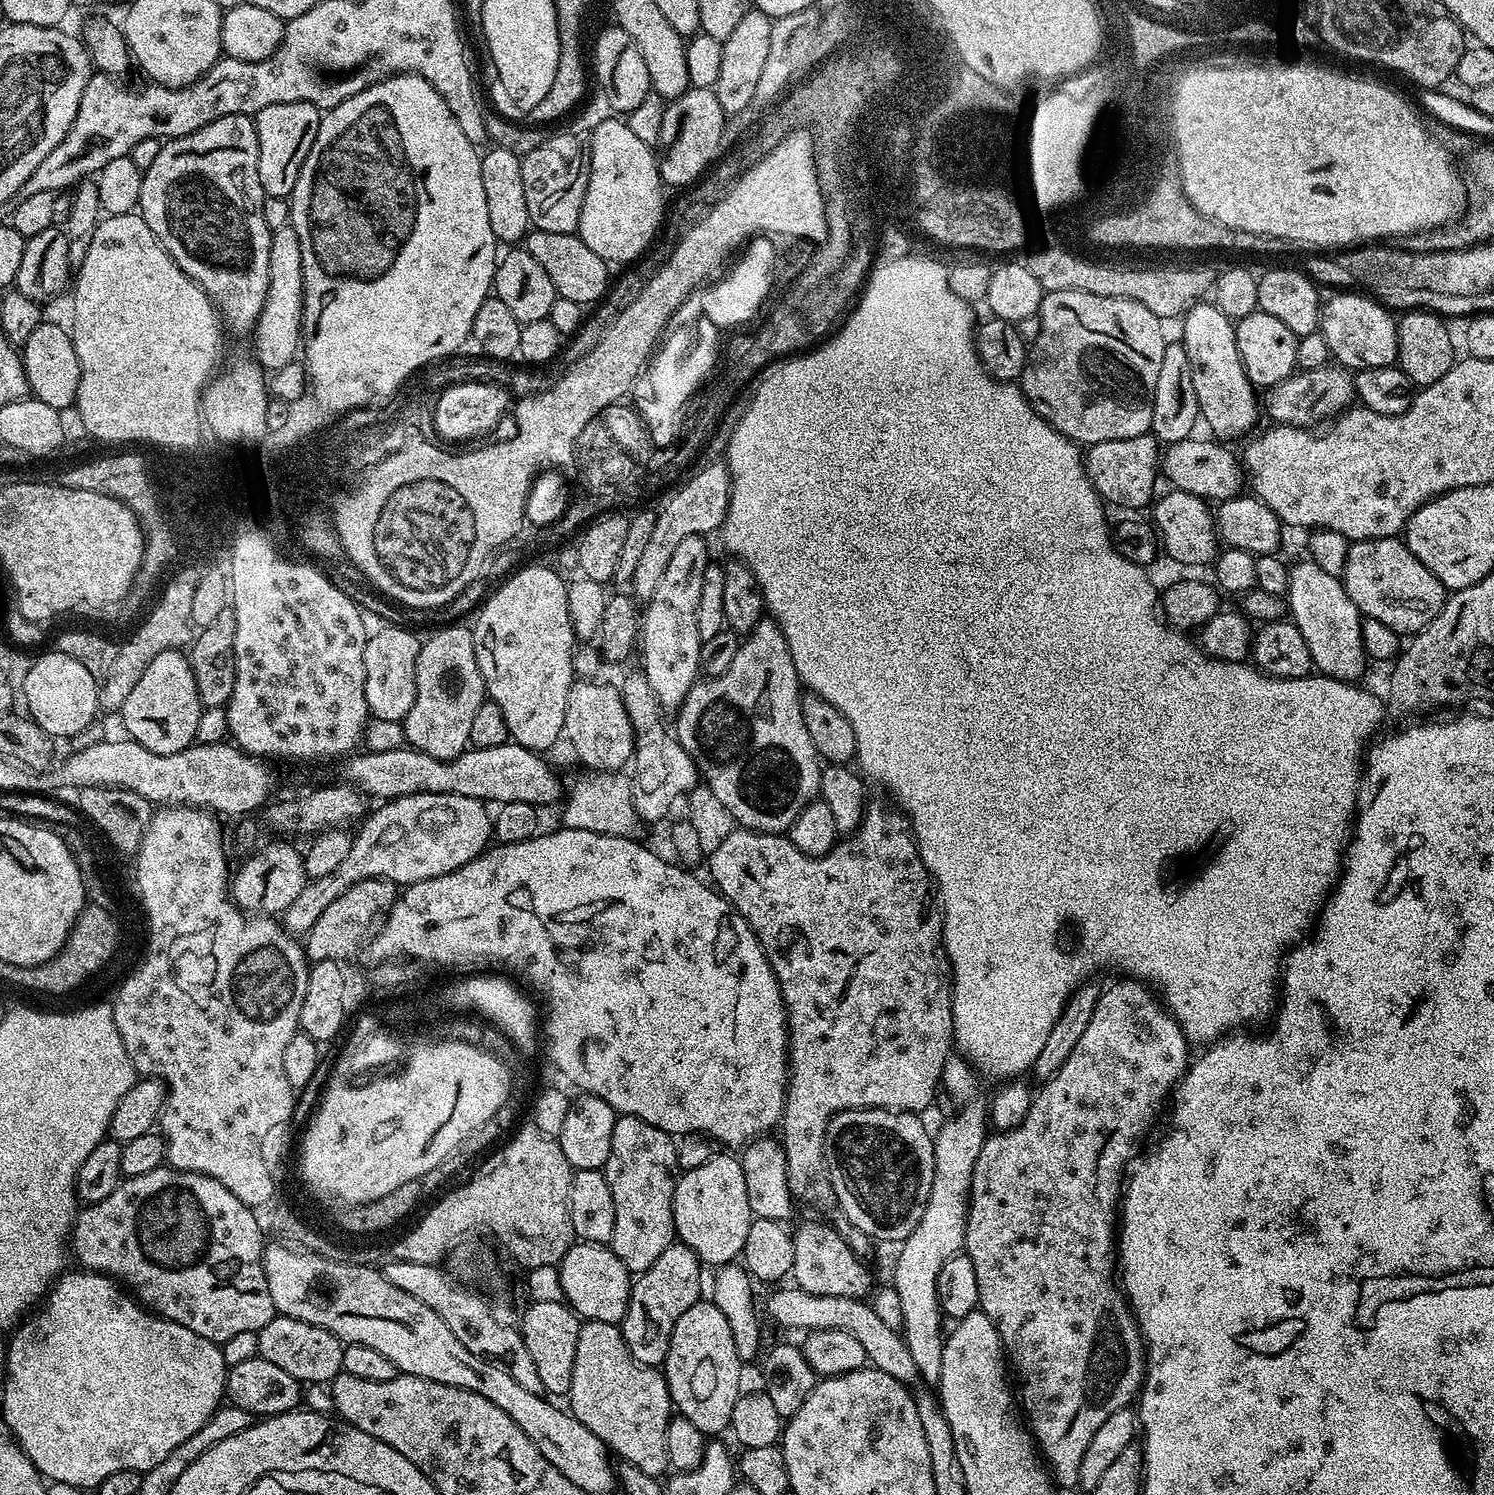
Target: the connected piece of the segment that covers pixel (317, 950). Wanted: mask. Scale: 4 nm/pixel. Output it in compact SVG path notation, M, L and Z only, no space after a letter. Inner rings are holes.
M377 877L348 887L326 906L322 916L315 920L314 926L306 934L305 955L314 962L324 959L345 962L361 948L365 939L365 942L369 939L368 932L374 922L395 904L397 895L398 886L392 880L382 881Z

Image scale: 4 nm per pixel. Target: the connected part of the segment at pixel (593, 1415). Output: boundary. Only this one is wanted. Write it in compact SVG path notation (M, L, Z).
M597 1320L581 1323L580 1333L578 1334L578 1351L574 1354L574 1378L572 1379L572 1385L566 1400L567 1403L572 1403L572 1408L570 1407L571 1415L576 1416L578 1422L582 1422L582 1426L586 1426L586 1430L590 1430L602 1443L607 1444L617 1457L630 1462L634 1466L638 1466L638 1470L646 1470L646 1474L657 1478L663 1477L664 1471L669 1471L670 1465L668 1463L668 1455L666 1454L666 1430L668 1429L668 1423L672 1421L674 1415L674 1405L668 1393L668 1384L664 1381L663 1371L659 1367L643 1364L633 1358L624 1341L624 1333L617 1325L598 1322Z

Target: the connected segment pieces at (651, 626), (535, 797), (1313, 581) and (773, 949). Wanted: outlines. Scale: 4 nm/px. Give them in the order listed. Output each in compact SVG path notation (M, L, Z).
M687 536L678 544L666 574L662 574L642 612L638 637L639 647L644 647L642 671L664 710L679 709L692 685L697 683L700 672L702 641L698 634L698 598L702 598L702 578L710 560L705 542L701 536Z
M508 741L502 746L468 748L450 760L431 758L411 747L387 747L380 752L351 755L346 761L345 781L377 800L396 799L414 793L452 793L478 797L485 802L509 804L526 802L543 808L563 797L564 785L544 756L521 744Z
M1304 558L1301 564L1289 567L1290 586L1287 602L1290 619L1302 630L1306 646L1310 646L1310 658L1317 673L1332 676L1335 680L1359 681L1364 672L1366 657L1362 644L1362 619L1360 611L1350 602L1339 576L1326 574L1325 570Z
M869 803L855 832L837 842L824 856L802 854L802 850L798 850L798 846L794 846L787 835L737 827L706 860L706 868L712 871L711 879L720 895L735 907L740 917L754 930L784 999L788 1021L788 1093L784 1099L782 1143L788 1171L788 1188L792 1192L793 1201L800 1203L801 1200L820 1212L828 1212L837 1207L834 1186L828 1177L828 1166L824 1159L824 1139L828 1133L829 1120L851 1108L885 1108L891 1112L924 1114L937 1099L943 1067L946 1066L948 1056L954 1052L952 963L944 949L944 913L934 895L934 881L928 875L928 867L922 862L920 851L916 848L916 838L912 835L908 817L899 808L888 804Z

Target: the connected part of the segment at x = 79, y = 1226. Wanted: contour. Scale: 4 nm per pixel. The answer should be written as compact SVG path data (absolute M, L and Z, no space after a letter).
M161 1166L150 1170L150 1174L138 1174L121 1179L120 1185L102 1202L89 1204L79 1209L74 1220L74 1227L70 1233L71 1247L76 1247L76 1256L80 1259L79 1267L90 1272L101 1272L104 1276L111 1276L119 1282L143 1307L153 1311L166 1320L173 1320L175 1324L186 1326L186 1330L194 1330L202 1338L212 1340L218 1345L223 1345L234 1334L243 1334L244 1331L260 1332L277 1315L274 1302L270 1298L270 1286L264 1273L264 1250L266 1236L262 1231L262 1225L255 1221L251 1208L244 1204L222 1182L214 1178L204 1176L201 1172L177 1172L171 1166Z

